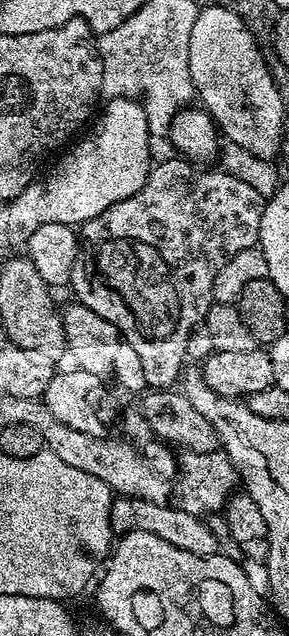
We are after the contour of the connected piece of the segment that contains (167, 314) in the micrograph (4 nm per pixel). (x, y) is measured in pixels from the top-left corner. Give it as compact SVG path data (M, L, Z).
M183 157L174 158L167 159L164 163L156 162L148 171L143 187L137 193L133 193L133 197L125 197L125 201L117 201L117 205L105 209L105 213L82 223L77 231L81 261L76 262L69 284L70 290L75 290L74 298L78 302L93 309L93 313L97 313L97 317L105 317L105 321L113 324L123 334L125 341L129 341L129 345L133 345L137 357L141 357L141 366L145 369L145 381L148 388L151 389L171 389L176 386L185 367L189 337L195 328L206 320L207 311L211 308L213 281L217 277L221 265L225 265L225 261L230 255L236 255L241 253L241 249L249 249L258 244L259 226L265 202L264 196L259 195L257 189L253 189L253 185L245 185L245 181L233 177L228 171L222 169L207 171L211 169L200 169L196 164Z

